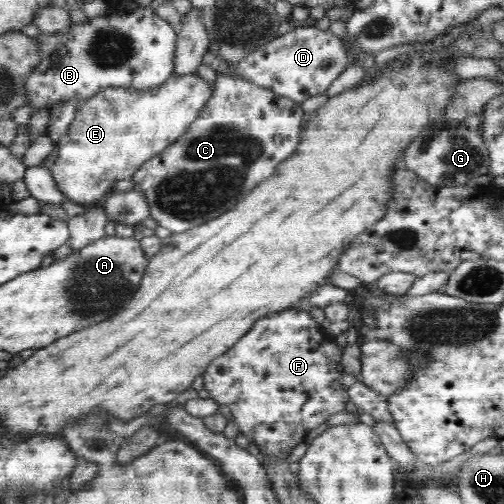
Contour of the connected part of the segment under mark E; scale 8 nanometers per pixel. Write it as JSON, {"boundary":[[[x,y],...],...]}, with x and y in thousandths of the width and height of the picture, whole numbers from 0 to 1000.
{"boundary":[[[389,143],[355,153],[343,149],[325,167],[296,181],[210,177],[153,212],[135,266],[107,286],[105,300],[83,325],[103,339],[127,393],[161,411],[187,405],[218,385],[234,357],[260,353],[284,321],[357,274],[407,216],[409,204],[423,192],[425,173]]]}

